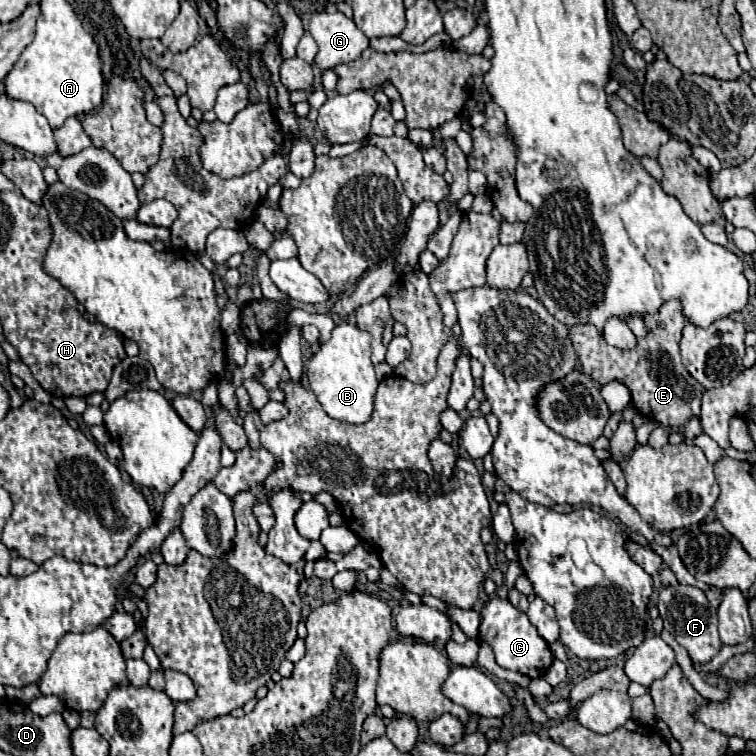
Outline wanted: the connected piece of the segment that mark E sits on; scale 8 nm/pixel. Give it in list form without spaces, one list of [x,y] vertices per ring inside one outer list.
[[[665,302],[665,306],[661,306],[657,314],[649,314],[649,318],[645,318],[645,324],[651,330],[649,336],[639,340],[637,348],[629,352],[609,346],[597,334],[597,328],[589,324],[573,326],[569,330],[569,338],[581,362],[583,374],[591,376],[601,386],[611,380],[625,384],[631,392],[631,404],[641,416],[647,416],[667,428],[681,428],[693,416],[699,416],[699,406],[703,396],[701,384],[695,378],[691,378],[691,374],[681,364],[679,356],[679,340],[681,340],[681,330],[685,326],[681,304]]]

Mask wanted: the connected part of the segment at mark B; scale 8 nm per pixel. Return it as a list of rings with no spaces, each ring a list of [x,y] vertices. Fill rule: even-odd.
[[[347,322],[335,326],[331,340],[309,360],[307,378],[319,404],[331,418],[347,424],[365,424],[373,414],[373,398],[379,386],[371,362],[371,334]]]

